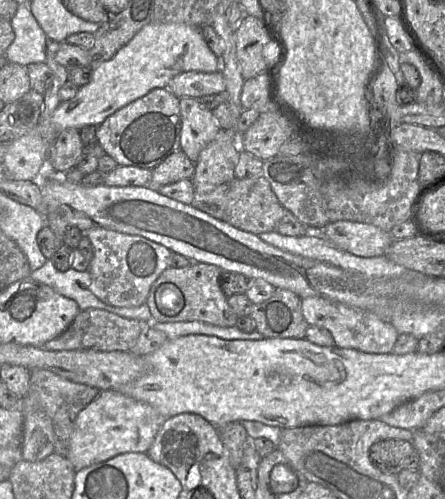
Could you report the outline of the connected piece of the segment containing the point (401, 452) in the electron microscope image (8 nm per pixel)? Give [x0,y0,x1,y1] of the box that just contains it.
[369,440,420,474]

